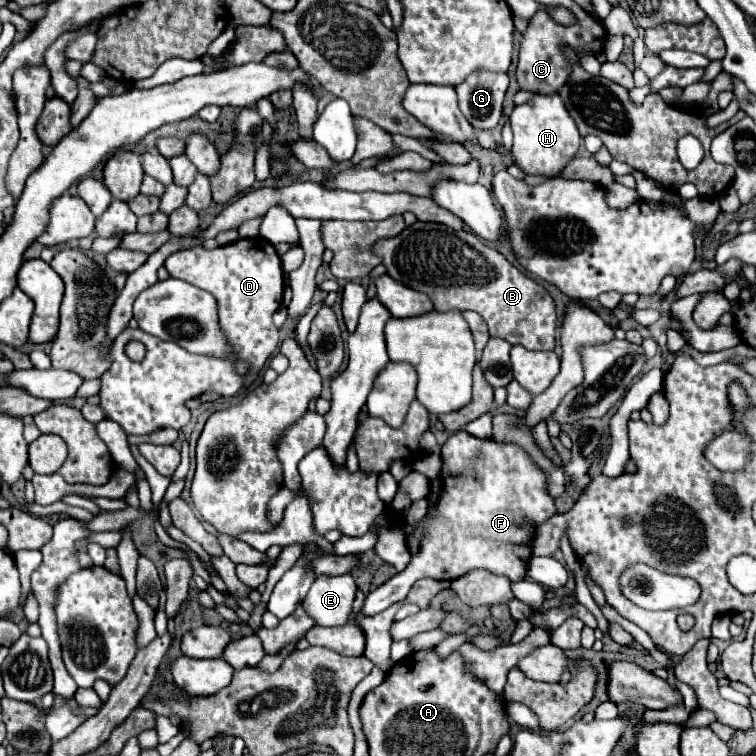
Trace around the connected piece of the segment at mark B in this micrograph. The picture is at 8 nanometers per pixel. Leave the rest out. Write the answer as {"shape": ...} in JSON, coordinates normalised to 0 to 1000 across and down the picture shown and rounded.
{"shape":[[[550,294],[534,302],[532,310],[521,315],[503,315],[495,323],[495,336],[505,341],[505,349],[511,352],[516,368],[532,373],[540,381],[566,389],[577,410],[627,410],[643,423],[648,444],[667,447],[675,455],[690,455],[698,463],[733,463],[738,434],[733,394],[722,386],[720,378],[680,354],[656,328],[643,325],[630,310],[622,310],[619,304],[598,304],[577,294]]]}

